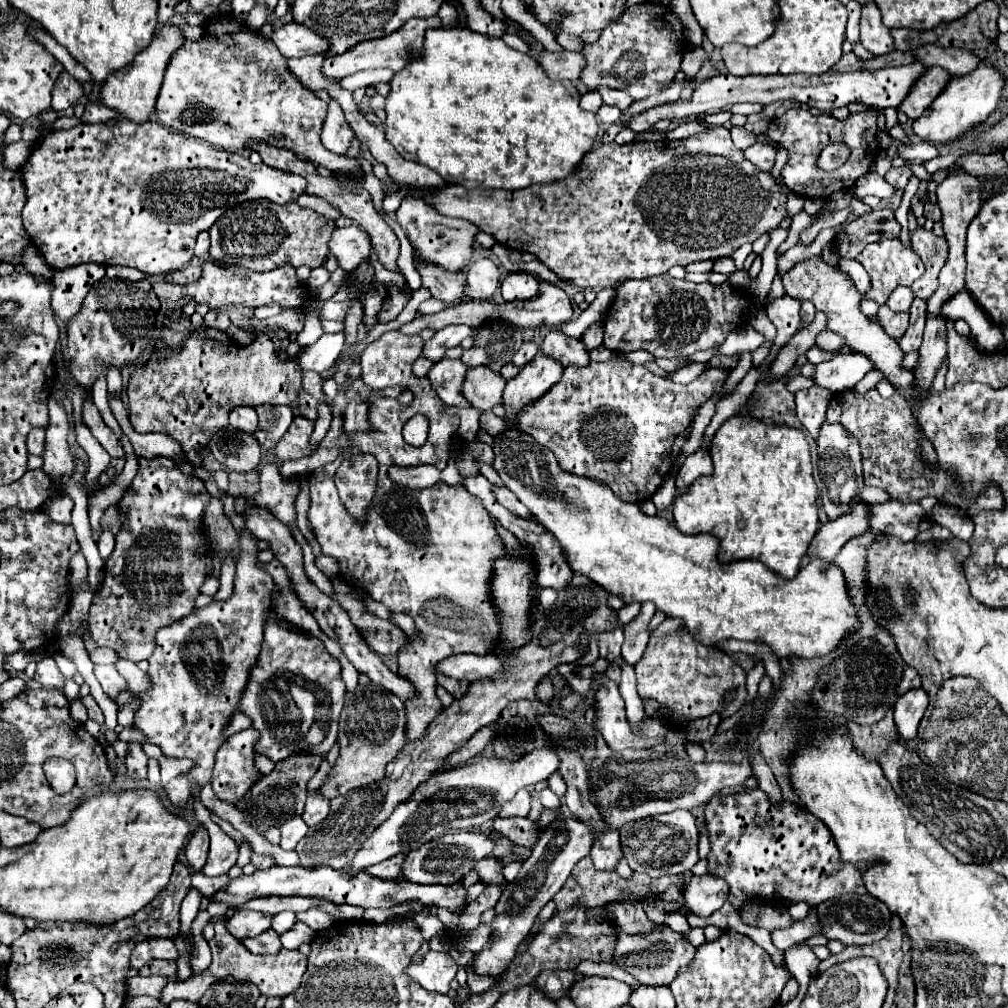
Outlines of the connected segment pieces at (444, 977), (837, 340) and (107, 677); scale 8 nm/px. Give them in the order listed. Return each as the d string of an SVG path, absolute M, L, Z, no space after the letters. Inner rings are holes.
M428 951L420 963L410 963L406 967L406 975L420 983L430 993L448 993L450 981L456 977L458 965L450 957L450 953Z
M822 331L822 333L816 337L814 345L818 345L818 347L820 347L820 349L824 349L824 351L836 351L838 347L842 347L842 345L844 345L844 341L842 341L842 337L838 337L836 333ZM826 333L828 333L828 337L824 337Z
M96 665L96 667L94 667L94 675L98 677L104 693L106 693L112 701L116 701L116 697L118 697L124 689L128 689L126 681L120 677L120 673L116 671L114 665Z

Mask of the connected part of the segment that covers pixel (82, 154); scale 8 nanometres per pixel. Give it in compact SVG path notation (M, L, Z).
M120 119L116 125L106 123L80 123L72 129L52 129L34 145L28 159L20 165L20 175L26 185L26 207L24 207L24 227L34 241L36 249L42 253L46 263L52 269L66 269L80 263L98 263L98 265L122 265L144 271L148 275L164 275L178 269L184 269L194 257L196 237L202 231L208 231L210 225L232 205L248 199L270 199L278 205L294 203L300 195L306 193L310 181L310 195L318 195L332 203L340 213L356 221L370 237L372 249L384 269L398 273L398 253L400 243L394 231L386 221L376 213L370 193L362 187L362 181L346 175L332 175L342 187L358 193L342 193L330 177L316 173L316 167L310 161L294 157L290 149L274 147L264 141L252 143L248 149L258 151L266 163L250 163L248 155L230 153L218 149L196 137L186 137L174 129L166 129L156 121L146 121L142 125Z

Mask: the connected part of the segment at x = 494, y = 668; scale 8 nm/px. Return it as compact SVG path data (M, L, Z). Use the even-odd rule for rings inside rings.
M462 653L462 655L452 655L442 659L436 665L438 673L446 673L454 679L466 679L466 681L476 681L476 679L494 679L504 673L500 657L488 653L488 655L474 655L474 653Z

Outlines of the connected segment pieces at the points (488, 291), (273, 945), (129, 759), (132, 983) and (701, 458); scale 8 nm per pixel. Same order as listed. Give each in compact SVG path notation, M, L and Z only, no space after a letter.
M478 259L468 267L464 293L470 299L482 301L482 299L492 297L492 293L496 291L498 283L500 283L498 267L490 259Z
M275 932L275 939L265 939L263 935L259 935L258 938L246 938L246 941L242 941L246 945L248 951L252 953L278 953L278 949L282 947L280 945L280 939L278 934Z
M130 743L130 751L126 755L126 767L128 767L128 777L144 781L148 775L148 757L142 751L140 743Z
M136 975L136 977L128 979L128 993L134 995L134 997L150 995L150 997L158 999L158 995L162 993L166 981L168 981L166 977L156 977L156 975L154 977L140 977L140 975Z
M698 449L694 455L684 459L684 465L680 467L678 475L676 475L676 489L686 489L692 485L692 481L696 481L698 477L712 473L712 461L706 449Z

